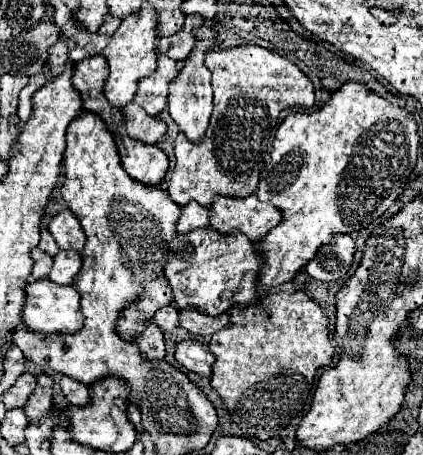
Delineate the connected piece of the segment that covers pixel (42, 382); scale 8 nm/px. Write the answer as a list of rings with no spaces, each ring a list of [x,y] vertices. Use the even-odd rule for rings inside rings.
[[[49,375],[37,377],[37,387],[35,387],[33,395],[29,397],[29,401],[25,405],[25,415],[29,417],[29,421],[43,419],[51,411],[51,407],[53,407],[51,387],[53,387],[53,381],[51,381]]]

